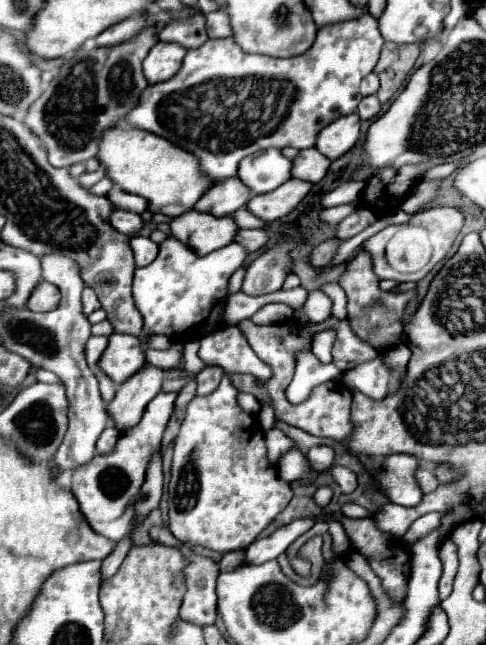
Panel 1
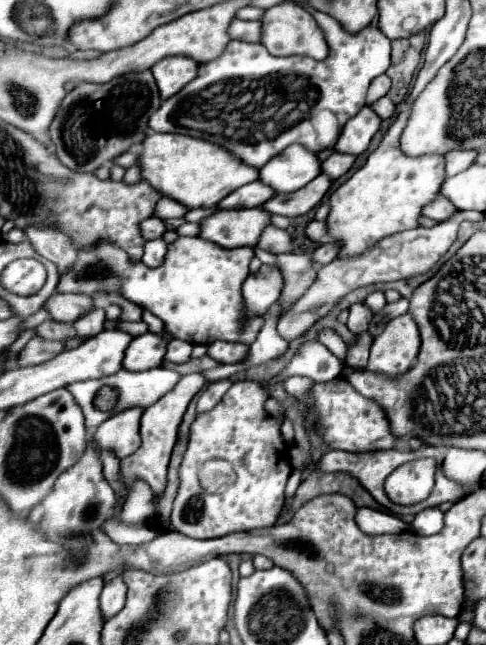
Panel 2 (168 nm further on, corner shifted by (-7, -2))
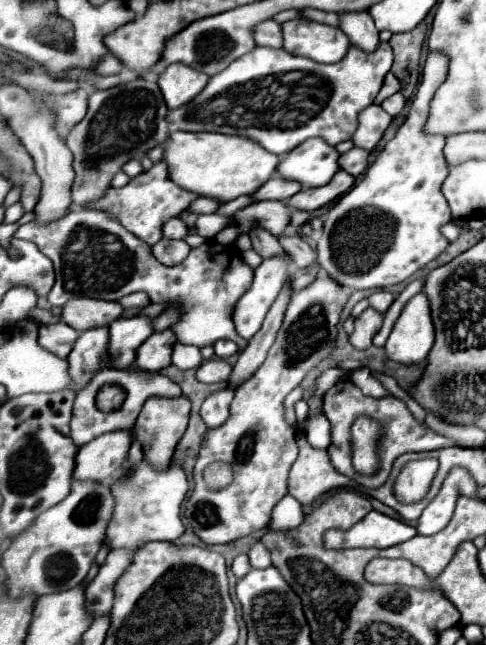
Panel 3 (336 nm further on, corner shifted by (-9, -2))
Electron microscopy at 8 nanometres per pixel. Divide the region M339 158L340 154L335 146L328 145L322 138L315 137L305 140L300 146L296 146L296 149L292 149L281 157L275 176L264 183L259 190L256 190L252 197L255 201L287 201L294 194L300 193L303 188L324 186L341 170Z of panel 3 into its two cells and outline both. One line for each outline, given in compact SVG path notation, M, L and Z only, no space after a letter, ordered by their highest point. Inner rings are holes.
M320 137L311 138L281 157L280 165L278 165L275 175L300 182L303 188L324 186L341 170L339 158L340 154L335 146L328 145Z
M275 175L264 183L259 190L253 194L255 201L269 201L269 200L289 200L294 194L300 193L302 184L295 180L281 178Z

